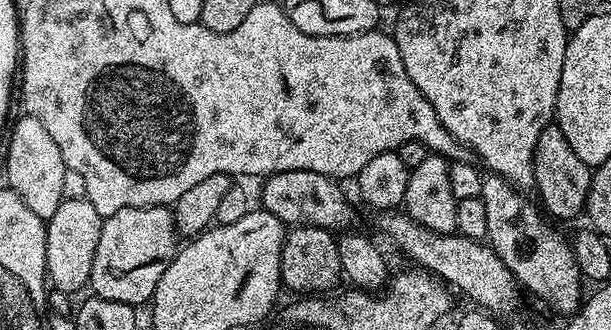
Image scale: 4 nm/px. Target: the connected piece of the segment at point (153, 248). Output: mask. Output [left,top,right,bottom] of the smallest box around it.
[89,206,176,308]

